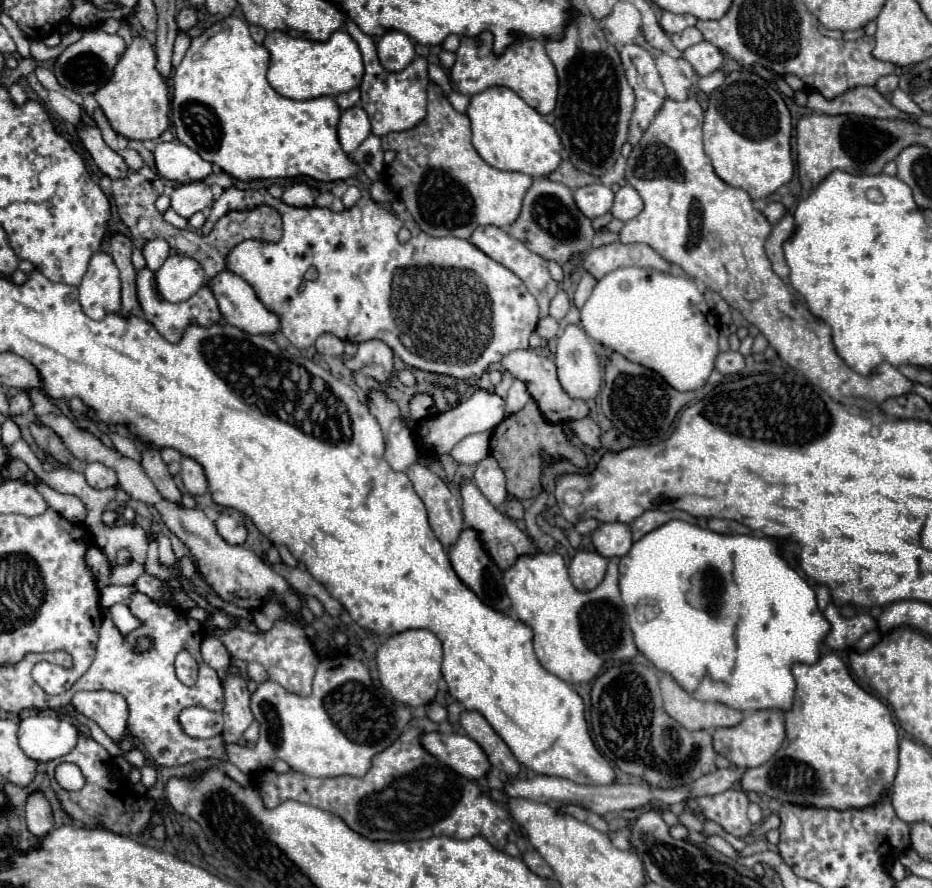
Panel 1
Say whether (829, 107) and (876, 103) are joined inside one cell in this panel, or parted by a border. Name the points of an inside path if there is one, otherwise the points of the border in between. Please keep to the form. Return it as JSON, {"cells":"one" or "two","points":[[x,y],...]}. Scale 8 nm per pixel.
{"cells":"one","points":[[869,93]]}

